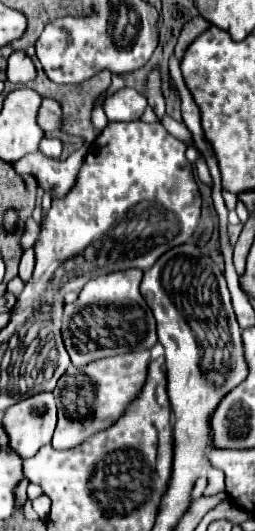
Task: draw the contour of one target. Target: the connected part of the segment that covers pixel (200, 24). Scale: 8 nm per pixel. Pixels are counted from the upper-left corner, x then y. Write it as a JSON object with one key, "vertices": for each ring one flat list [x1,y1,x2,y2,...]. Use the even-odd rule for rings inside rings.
{"vertices":[[197,16,197,18,193,18,191,22,185,24,185,28,183,28,181,36,179,36,179,42,177,42,177,46,175,46,175,56,177,56,179,62,183,60,185,50,189,48,189,44,191,44,197,36,201,36,207,28,209,28,209,22,205,22,201,16]]}

